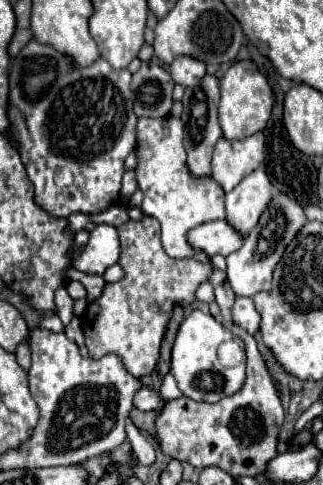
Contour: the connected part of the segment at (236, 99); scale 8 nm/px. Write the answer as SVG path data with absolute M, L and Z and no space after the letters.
M252 60L234 62L224 72L224 76L220 80L220 108L218 108L218 114L220 114L222 132L228 140L240 140L240 138L246 138L254 132L264 130L264 126L270 118L270 112L272 112L272 104L274 104L272 88L270 88L266 76L260 74L258 66Z

